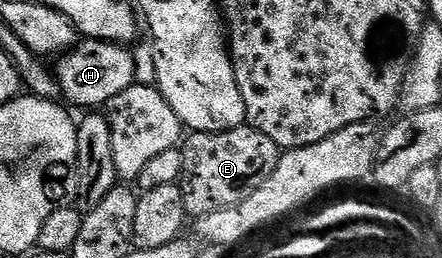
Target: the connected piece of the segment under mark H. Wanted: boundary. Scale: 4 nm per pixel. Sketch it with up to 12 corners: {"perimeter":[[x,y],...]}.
{"perimeter":[[79,41],[57,59],[62,98],[102,108],[135,85],[117,42]]}

